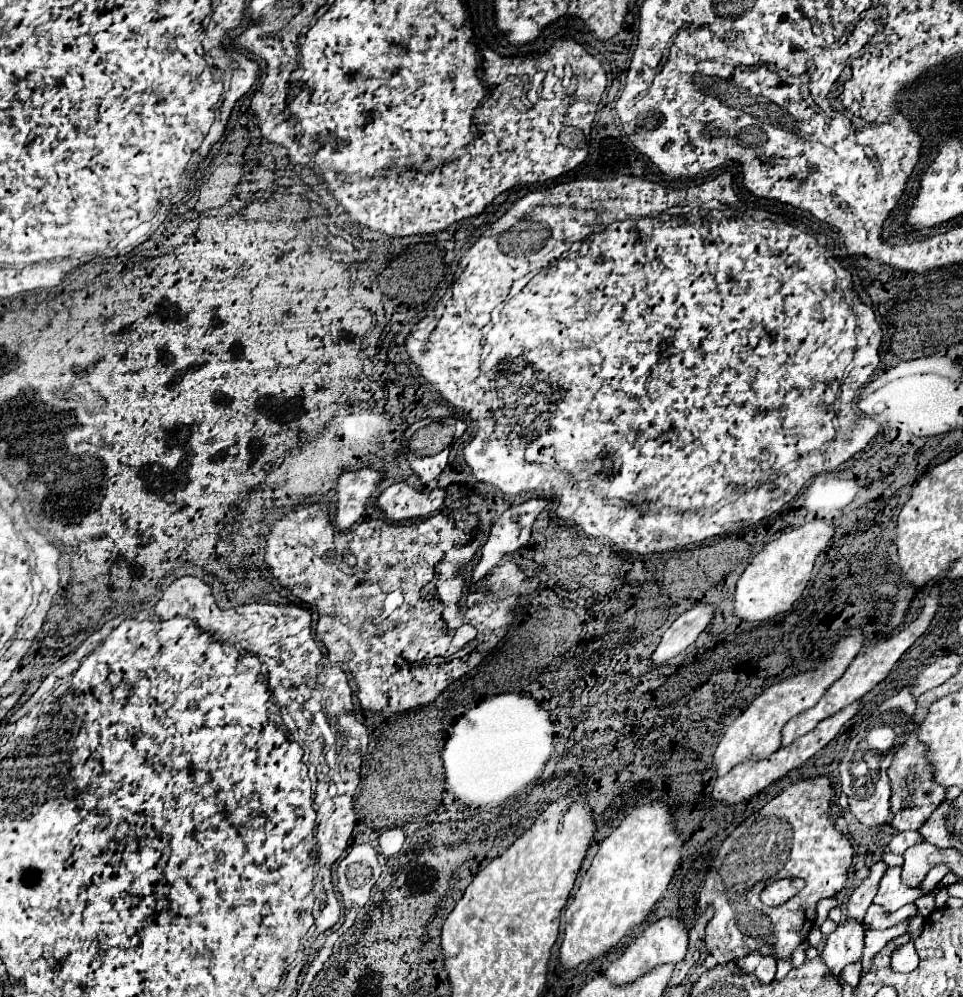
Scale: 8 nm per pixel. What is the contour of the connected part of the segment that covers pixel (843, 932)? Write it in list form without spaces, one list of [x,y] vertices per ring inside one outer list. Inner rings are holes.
[[[842,921],[834,933],[828,935],[822,949],[822,961],[830,973],[838,979],[840,971],[850,963],[860,963],[864,951],[864,929],[862,923]]]

